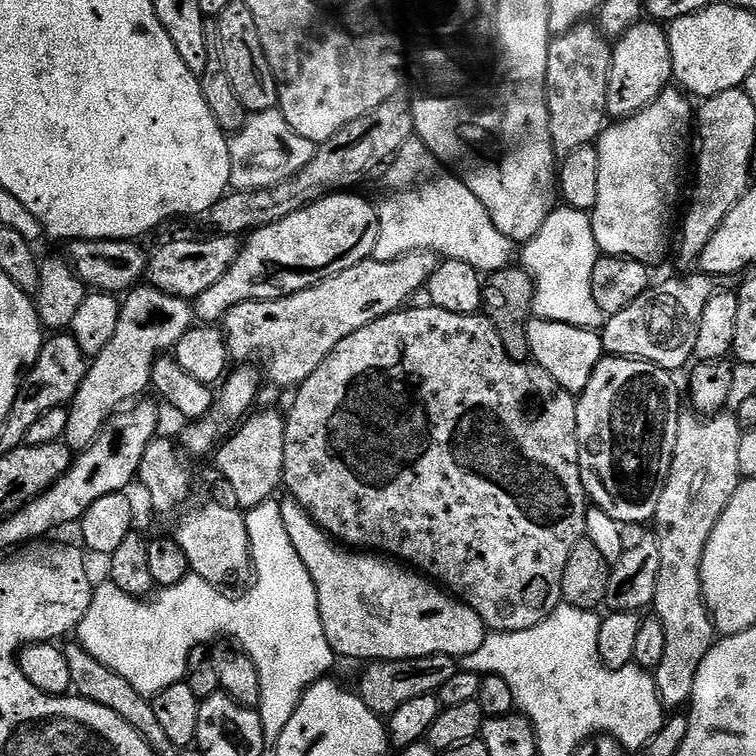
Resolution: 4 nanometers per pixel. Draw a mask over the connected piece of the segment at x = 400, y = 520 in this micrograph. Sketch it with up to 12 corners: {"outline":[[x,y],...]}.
{"outline":[[408,306],[295,389],[283,487],[492,632],[562,603],[577,397]]}

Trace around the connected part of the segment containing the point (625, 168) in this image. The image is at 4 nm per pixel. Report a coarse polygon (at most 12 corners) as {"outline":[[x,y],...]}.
{"outline":[[679,87],[595,141],[599,251],[664,256],[694,104]]}

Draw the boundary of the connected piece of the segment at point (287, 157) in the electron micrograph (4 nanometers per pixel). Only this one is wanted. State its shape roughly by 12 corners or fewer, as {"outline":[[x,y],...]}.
{"outline":[[276,108],[231,133],[230,185],[257,192],[314,158]]}

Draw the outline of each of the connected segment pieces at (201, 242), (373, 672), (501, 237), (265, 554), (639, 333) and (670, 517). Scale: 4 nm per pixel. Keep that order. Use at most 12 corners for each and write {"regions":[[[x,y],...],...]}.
{"regions":[[[237,237],[177,238],[148,257],[147,283],[195,301],[238,258]],[[430,654],[363,665],[358,694],[381,718],[439,693],[458,670]],[[420,139],[387,165],[375,259],[481,274],[513,241]],[[280,500],[247,509],[256,584],[97,583],[78,642],[151,698],[229,636],[264,747],[338,657]],[[653,283],[602,327],[605,353],[667,372],[693,359],[722,284]],[[681,419],[654,517],[654,675],[691,701],[714,643],[700,585],[712,527],[742,479],[740,421]]]}

